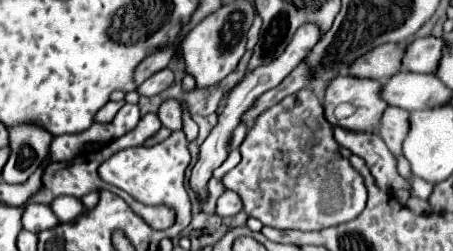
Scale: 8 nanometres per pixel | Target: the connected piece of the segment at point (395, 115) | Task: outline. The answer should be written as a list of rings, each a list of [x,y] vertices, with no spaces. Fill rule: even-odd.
[[[388,106],[386,112],[382,114],[382,124],[380,124],[380,138],[386,142],[392,154],[402,154],[402,140],[408,130],[408,112],[402,108]]]

